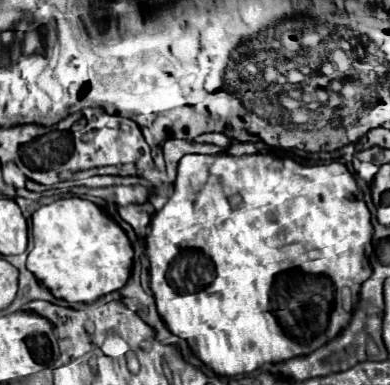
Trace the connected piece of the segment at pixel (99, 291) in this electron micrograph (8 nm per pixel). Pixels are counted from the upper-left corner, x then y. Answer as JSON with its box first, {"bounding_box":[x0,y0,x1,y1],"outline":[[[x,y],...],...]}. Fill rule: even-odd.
{"bounding_box":[27,198,133,304],"outline":[[[61,198],[41,206],[31,216],[31,232],[33,250],[29,252],[27,268],[55,298],[91,304],[123,288],[131,274],[133,248],[127,234],[99,206],[85,198]]]}

